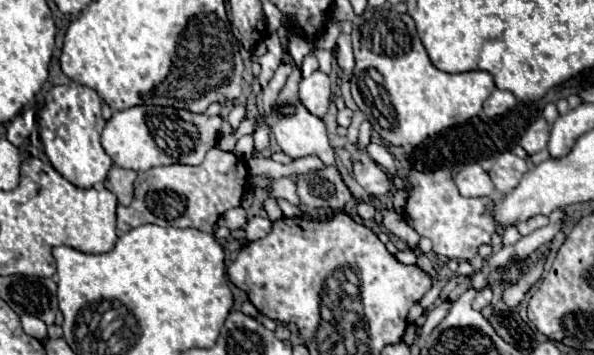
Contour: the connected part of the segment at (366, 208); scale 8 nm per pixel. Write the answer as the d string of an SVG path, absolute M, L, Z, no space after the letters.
M361 201L361 203L357 205L357 213L359 213L359 217L361 217L363 221L373 221L375 215L377 215L377 209L375 209L369 201Z

